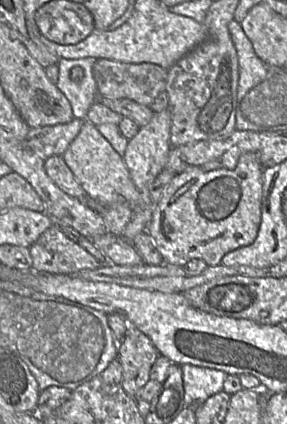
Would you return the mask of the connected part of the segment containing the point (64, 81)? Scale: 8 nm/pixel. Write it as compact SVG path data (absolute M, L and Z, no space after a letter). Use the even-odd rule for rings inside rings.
M94 57L59 58L57 62L59 75L56 85L69 100L75 118L86 120L91 105L98 102L100 98L98 86L93 76L93 65L96 59ZM74 67L83 70L83 77L78 81L74 81L70 77L70 71Z

